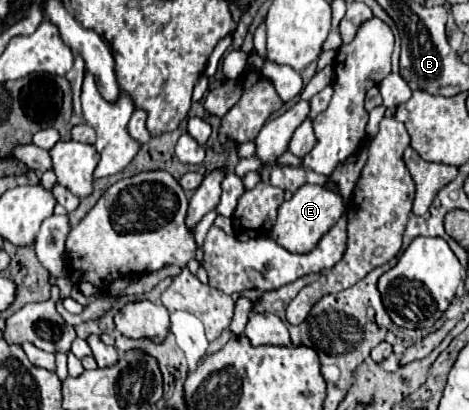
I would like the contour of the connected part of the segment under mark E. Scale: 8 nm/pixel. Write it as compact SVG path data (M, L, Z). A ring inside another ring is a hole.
M305 183L293 193L293 197L289 201L285 201L279 207L277 223L271 229L269 237L273 241L277 241L281 247L285 247L287 251L307 253L317 245L321 235L325 235L337 223L337 219L341 217L343 211L345 211L345 205L343 205L343 199L341 199L339 193L327 189L325 185L309 185L309 183Z

